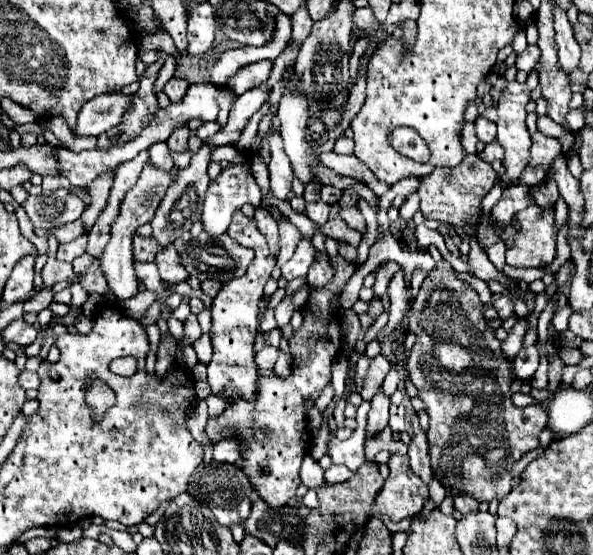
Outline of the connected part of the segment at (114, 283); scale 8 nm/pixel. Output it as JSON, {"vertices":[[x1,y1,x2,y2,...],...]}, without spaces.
{"vertices":[[147,162,135,182,135,186,125,194,123,202,121,202,121,208,119,208,119,216,115,218,115,222,111,224,111,230,109,230,109,244,105,246,101,258,99,258,99,264,101,264,101,272,103,276,107,278,107,284,111,288,111,292,117,296,117,300,127,300,127,298,133,298,137,294,137,276,135,276,135,270,133,270,133,250,131,250,131,236,135,234,135,230,143,224,149,224,151,218,155,216,155,210,159,208,159,202,163,200,167,188,171,184,171,178,165,170,159,170,155,168,151,162]]}

